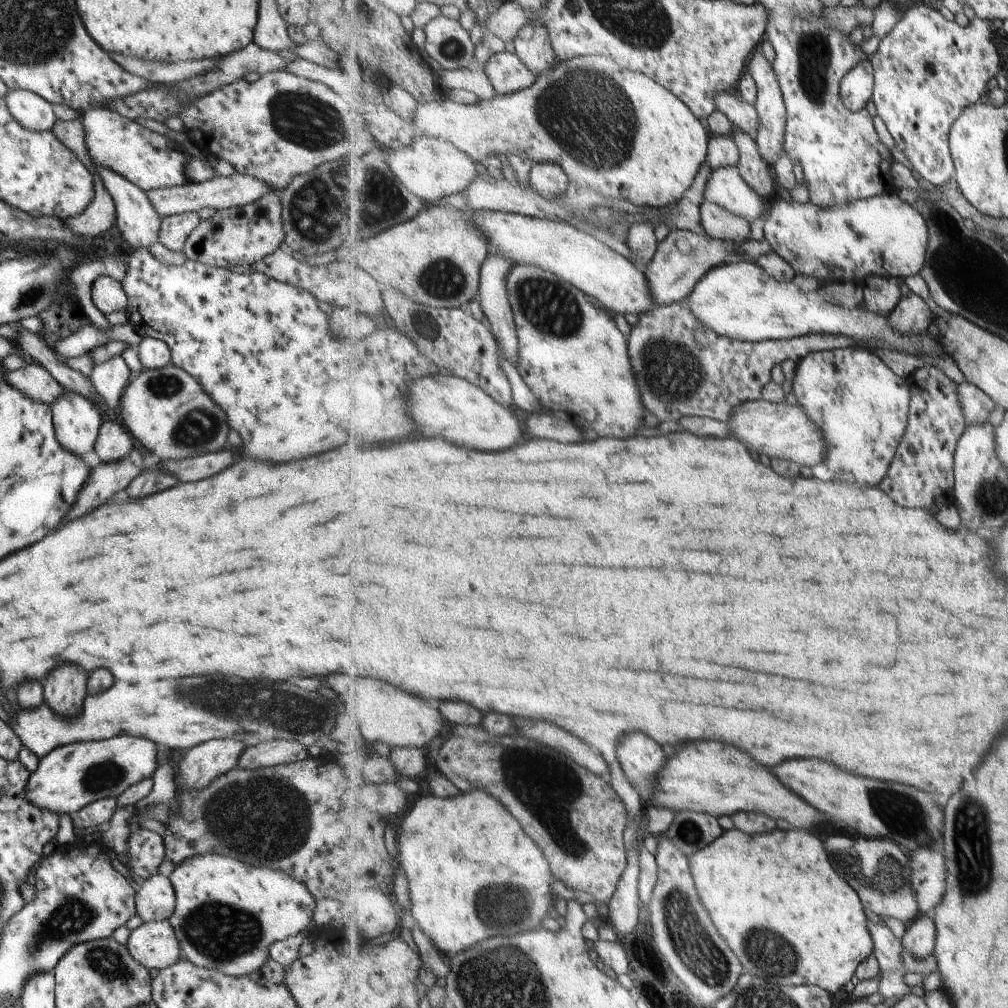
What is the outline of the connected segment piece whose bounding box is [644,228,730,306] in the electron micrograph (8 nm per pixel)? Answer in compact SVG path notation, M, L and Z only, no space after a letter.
M671 230L666 239L658 244L652 262L644 268L654 302L667 306L685 300L701 278L711 269L721 267L723 258L730 253L727 243L719 239L697 236L689 230Z

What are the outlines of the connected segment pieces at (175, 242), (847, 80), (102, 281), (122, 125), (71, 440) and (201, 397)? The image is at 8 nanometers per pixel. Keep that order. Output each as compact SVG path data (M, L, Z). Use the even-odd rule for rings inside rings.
M194 212L171 214L161 218L158 242L169 250L181 251L187 235L201 220Z
M867 58L843 77L840 89L843 102L852 111L865 109L869 100L873 99L875 85L874 63Z
M110 276L95 278L90 286L90 299L103 315L125 310L127 297L120 281Z
M105 108L85 111L81 120L88 155L100 167L121 175L142 191L179 186L186 182L184 164L189 155L173 139L144 129L134 120Z
M64 390L51 404L50 411L54 437L62 449L80 459L91 452L103 419L94 404L72 391Z
M173 364L142 369L136 373L118 398L121 424L137 446L158 457L161 462L181 460L224 450L230 430L226 414L184 370Z

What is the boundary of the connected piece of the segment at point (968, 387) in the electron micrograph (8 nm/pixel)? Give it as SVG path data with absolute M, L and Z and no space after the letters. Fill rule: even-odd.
M969 380L958 384L959 398L969 427L986 425L991 422L997 403L984 390Z

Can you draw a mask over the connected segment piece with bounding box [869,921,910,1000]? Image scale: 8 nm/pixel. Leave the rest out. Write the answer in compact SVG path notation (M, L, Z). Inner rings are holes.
M870 922L870 933L874 938L874 955L879 959L882 974L879 982L879 994L883 998L901 997L909 994L910 986L903 982L905 968L902 963L904 944L902 939L893 934L893 930L885 924Z

